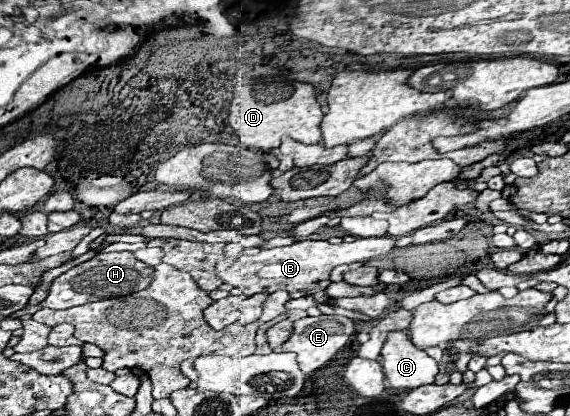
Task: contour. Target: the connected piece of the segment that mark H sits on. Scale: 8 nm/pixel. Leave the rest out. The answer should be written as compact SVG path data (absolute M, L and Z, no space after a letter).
M111 252L111 254L97 254L91 260L73 266L65 274L53 280L49 296L41 302L43 308L53 310L65 310L87 302L97 302L103 298L115 298L115 296L127 296L137 290L143 290L151 282L153 268L139 262L133 252Z

